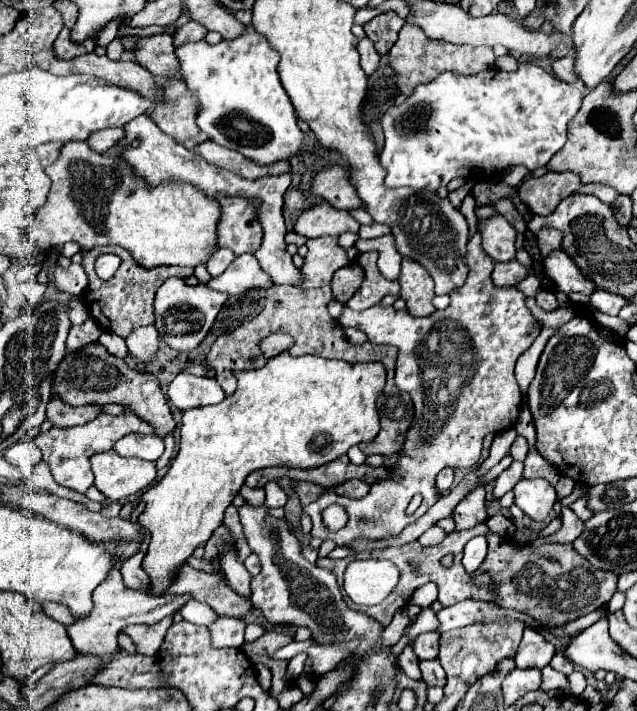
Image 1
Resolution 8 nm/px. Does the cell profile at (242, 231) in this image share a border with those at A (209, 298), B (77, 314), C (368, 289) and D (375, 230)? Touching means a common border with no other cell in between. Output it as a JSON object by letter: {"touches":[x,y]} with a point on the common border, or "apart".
{"A":"apart","B":"apart","C":"apart","D":"apart"}

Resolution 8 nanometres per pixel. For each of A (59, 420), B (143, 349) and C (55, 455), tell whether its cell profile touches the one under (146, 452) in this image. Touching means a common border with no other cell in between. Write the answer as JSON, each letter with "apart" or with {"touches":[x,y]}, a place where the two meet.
{"A":"apart","B":"apart","C":{"touches":[130,433]}}

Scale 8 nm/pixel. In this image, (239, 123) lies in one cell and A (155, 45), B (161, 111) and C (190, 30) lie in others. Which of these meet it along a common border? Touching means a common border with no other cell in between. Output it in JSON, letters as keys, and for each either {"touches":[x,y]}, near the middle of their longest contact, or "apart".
{"A":{"touches":[178,60]},"B":{"touches":[197,99]},"C":{"touches":[189,42]}}

